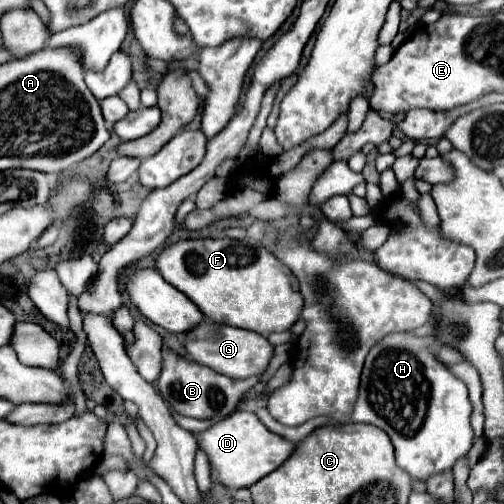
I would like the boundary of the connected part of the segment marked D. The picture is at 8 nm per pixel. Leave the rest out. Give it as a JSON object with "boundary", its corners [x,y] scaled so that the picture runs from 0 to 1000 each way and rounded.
{"boundary":[[[464,817],[405,857],[385,857],[397,893],[409,897],[425,952],[448,968],[496,968],[504,956],[548,933],[583,893],[583,881],[540,861],[504,817]]]}

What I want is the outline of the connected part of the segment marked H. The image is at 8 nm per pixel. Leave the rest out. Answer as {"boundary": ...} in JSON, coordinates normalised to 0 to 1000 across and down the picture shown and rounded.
{"boundary":[[[798,659],[770,663],[750,679],[726,710],[714,782],[698,813],[698,837],[726,837],[758,849],[786,889],[790,925],[821,952],[841,956],[861,940],[897,933],[940,877],[929,770],[861,710],[849,694],[853,675],[857,671],[829,671],[817,659]]]}

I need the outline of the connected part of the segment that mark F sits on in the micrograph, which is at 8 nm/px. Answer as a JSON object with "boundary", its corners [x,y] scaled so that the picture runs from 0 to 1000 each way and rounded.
{"boundary":[[[456,472],[353,476],[317,496],[317,504],[310,508],[310,536],[333,563],[369,583],[397,611],[409,635],[429,643],[492,651],[500,659],[532,667],[536,659],[571,655],[599,619],[599,583],[591,579],[591,560],[583,544],[540,500],[520,488],[496,488],[488,480],[468,480]]]}

